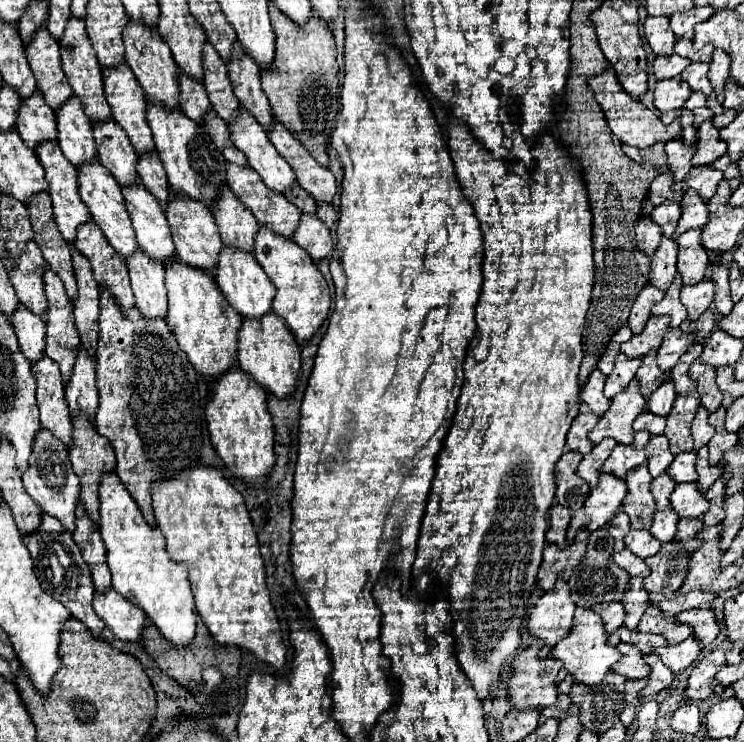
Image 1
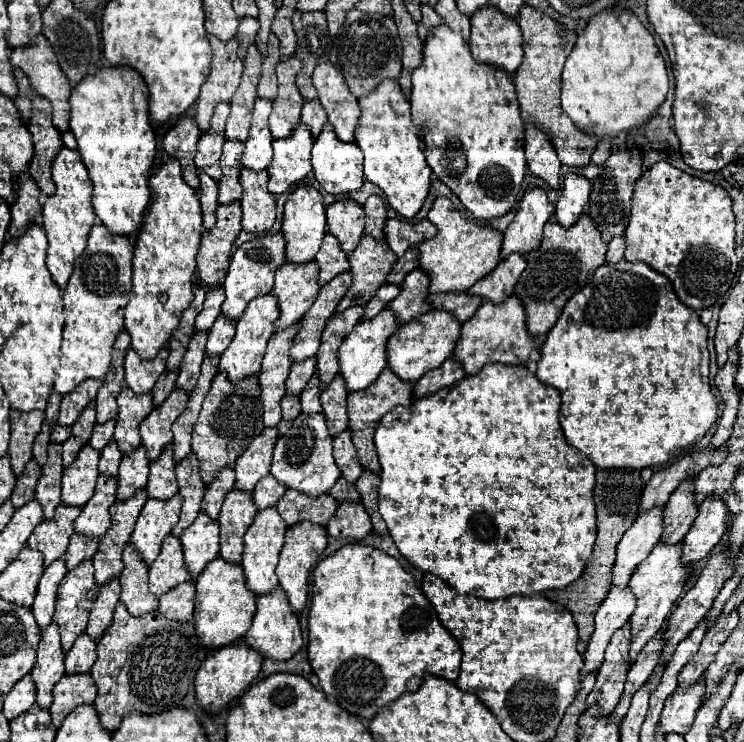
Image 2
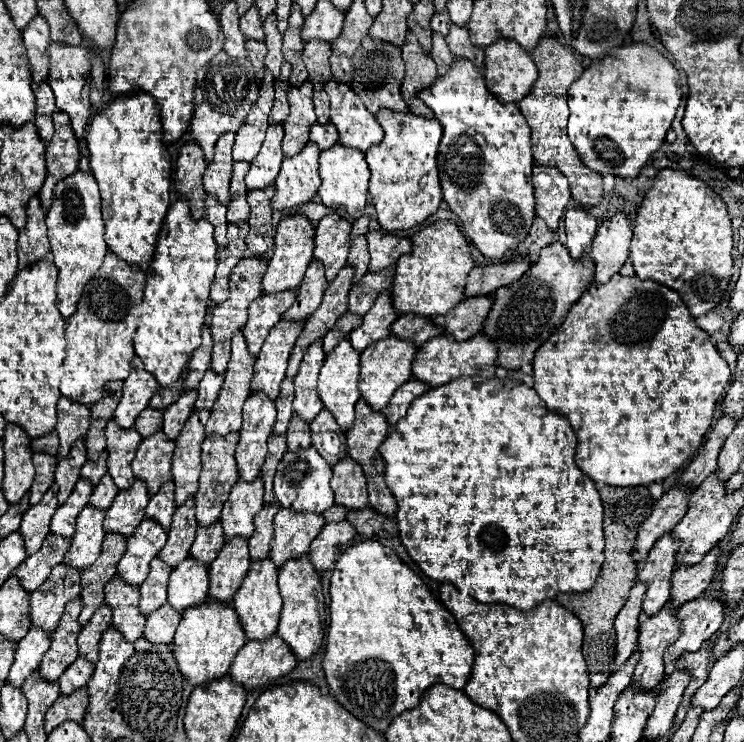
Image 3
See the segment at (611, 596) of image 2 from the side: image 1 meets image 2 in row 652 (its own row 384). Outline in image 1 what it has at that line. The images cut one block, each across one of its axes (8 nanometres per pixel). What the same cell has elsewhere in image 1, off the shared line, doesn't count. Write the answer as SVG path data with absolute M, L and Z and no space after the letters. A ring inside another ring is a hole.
M592 370L588 380L586 380L586 384L584 384L584 390L582 390L584 404L596 416L604 416L608 406L610 406L610 400L602 392L604 390L604 382L606 382L606 378L602 374L598 374L598 370Z

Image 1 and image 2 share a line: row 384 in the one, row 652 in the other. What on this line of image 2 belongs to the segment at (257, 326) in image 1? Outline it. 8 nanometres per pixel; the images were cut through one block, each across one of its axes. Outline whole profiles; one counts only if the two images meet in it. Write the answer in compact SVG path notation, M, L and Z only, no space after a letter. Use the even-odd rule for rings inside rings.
M276 588L270 594L258 596L256 606L258 606L258 610L254 614L252 628L248 630L248 636L244 636L244 640L252 648L260 650L270 660L288 660L288 658L292 658L302 646L302 632L300 632L298 614L290 608L290 602L286 600L286 594L282 592L282 588Z

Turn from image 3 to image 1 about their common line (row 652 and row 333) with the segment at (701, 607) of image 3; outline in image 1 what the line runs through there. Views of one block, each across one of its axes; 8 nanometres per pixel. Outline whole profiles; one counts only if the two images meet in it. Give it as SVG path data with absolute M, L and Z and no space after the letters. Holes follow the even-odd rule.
M668 328L662 340L662 346L658 348L658 356L656 356L658 368L668 372L680 360L680 356L688 350L692 342L694 342L694 336L682 334L680 328Z

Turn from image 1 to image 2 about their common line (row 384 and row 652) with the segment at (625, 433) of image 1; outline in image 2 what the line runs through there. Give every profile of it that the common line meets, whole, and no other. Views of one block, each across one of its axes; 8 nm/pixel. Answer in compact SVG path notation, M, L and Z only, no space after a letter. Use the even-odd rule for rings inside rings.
M656 544L654 550L650 552L650 556L634 570L632 578L630 578L630 590L634 592L636 598L636 610L630 616L630 660L628 664L634 664L634 656L638 656L638 652L648 644L648 640L664 626L666 616L670 614L670 608L674 606L674 602L682 596L682 586L686 584L688 572L690 572L690 564L682 566L680 564L680 556L682 556L682 544Z

